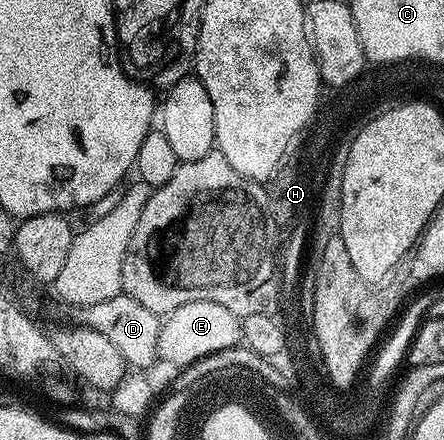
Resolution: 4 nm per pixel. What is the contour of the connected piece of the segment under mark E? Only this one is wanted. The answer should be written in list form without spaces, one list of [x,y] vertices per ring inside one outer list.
[[[194,301],[170,310],[162,318],[159,327],[159,352],[171,365],[179,367],[194,366],[195,361],[203,356],[213,355],[217,351],[225,351],[229,347],[240,344],[241,321],[221,303]]]

